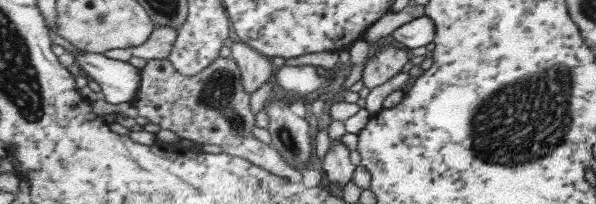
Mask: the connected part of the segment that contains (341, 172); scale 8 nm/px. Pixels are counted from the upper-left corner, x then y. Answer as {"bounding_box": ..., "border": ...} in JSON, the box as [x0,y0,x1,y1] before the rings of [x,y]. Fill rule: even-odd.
{"bounding_box":[321,140,354,187],"border":[[[330,140],[331,145],[321,161],[321,169],[325,175],[324,183],[342,187],[350,179],[354,166],[351,163],[351,152],[337,140]]]}

